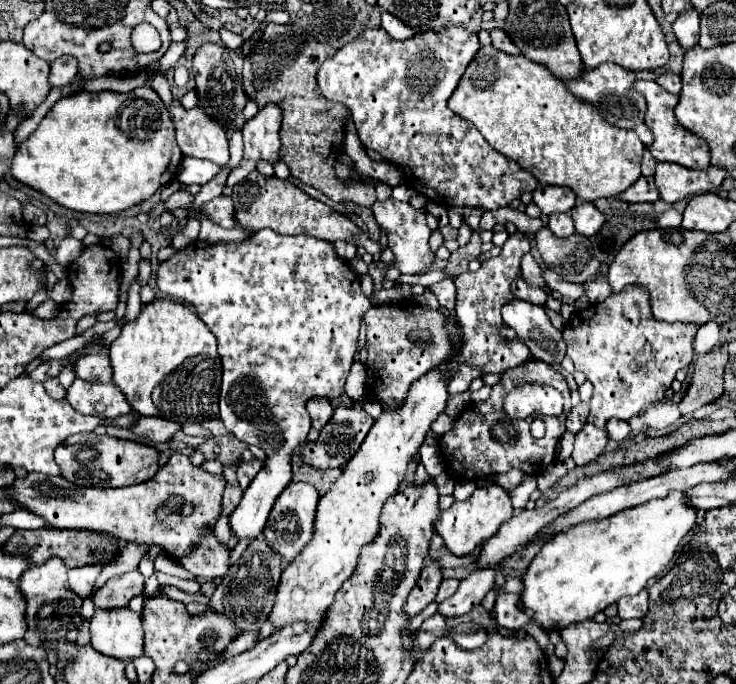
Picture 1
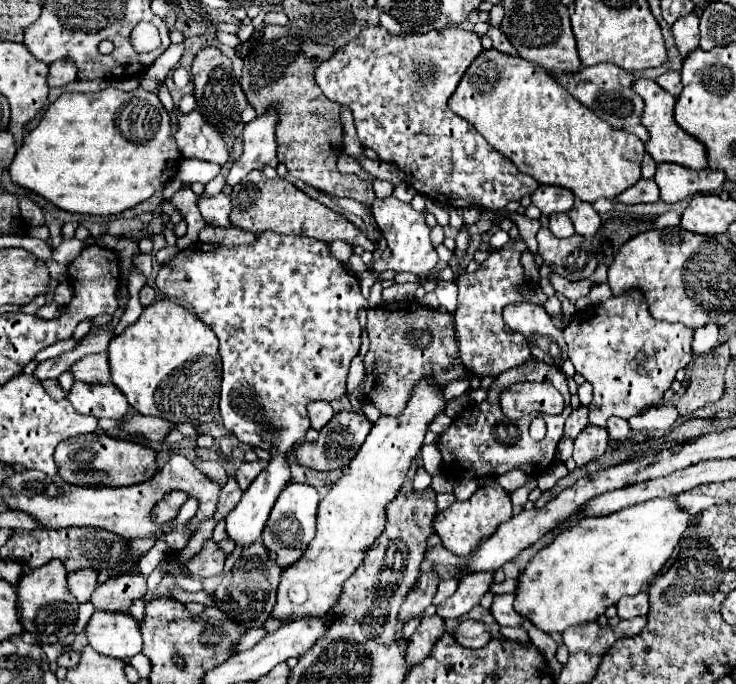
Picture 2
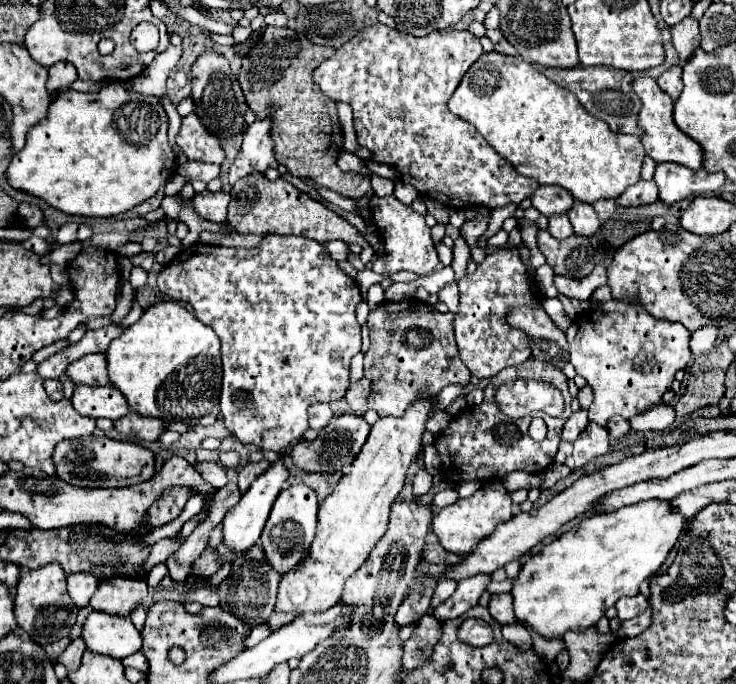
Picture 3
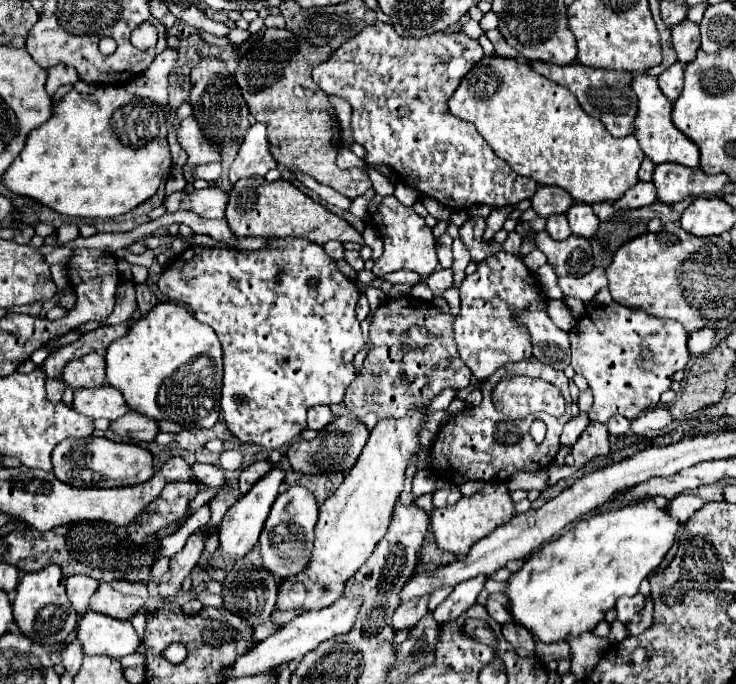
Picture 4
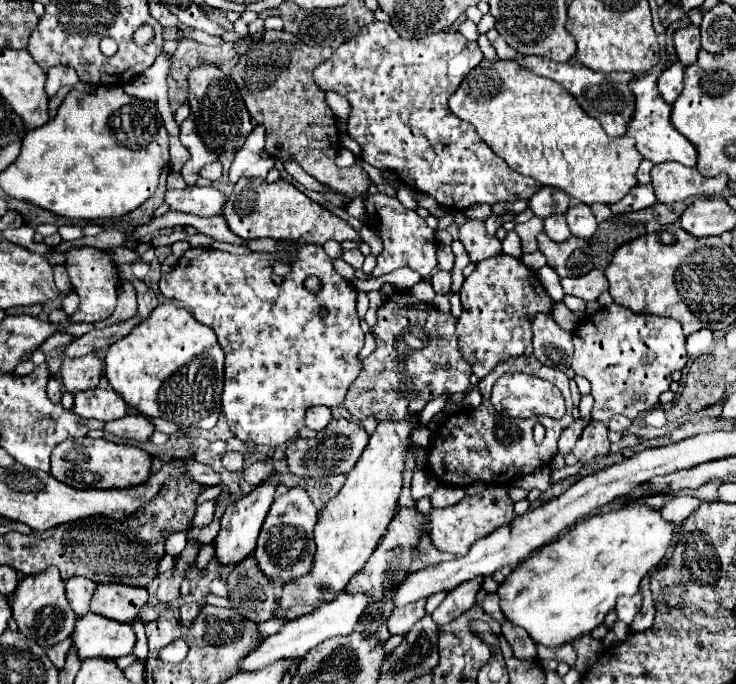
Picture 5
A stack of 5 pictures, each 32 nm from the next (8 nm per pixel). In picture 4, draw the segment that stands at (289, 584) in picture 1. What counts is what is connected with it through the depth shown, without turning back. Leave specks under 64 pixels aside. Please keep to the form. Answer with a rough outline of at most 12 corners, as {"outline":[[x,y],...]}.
{"outline":[[424,408],[378,420],[278,610],[342,596],[388,530]]}

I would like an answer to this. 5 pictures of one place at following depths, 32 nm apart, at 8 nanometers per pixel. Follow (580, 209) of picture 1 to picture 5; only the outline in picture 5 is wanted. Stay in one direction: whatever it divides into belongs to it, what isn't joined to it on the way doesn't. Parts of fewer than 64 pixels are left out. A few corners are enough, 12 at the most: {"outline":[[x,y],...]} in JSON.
{"outline":[[572,204],[566,216],[572,236],[588,240],[598,226],[590,206]]}

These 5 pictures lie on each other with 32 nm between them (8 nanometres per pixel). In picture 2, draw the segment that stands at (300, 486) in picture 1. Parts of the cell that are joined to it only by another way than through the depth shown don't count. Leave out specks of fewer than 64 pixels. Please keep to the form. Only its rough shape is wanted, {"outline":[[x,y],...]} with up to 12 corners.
{"outline":[[292,482],[262,532],[282,570],[316,532],[318,492]]}

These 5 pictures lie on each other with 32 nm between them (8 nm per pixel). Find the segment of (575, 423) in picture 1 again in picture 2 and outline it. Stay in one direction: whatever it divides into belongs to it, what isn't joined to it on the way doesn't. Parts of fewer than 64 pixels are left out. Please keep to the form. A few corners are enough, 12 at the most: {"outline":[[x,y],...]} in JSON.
{"outline":[[588,408],[572,410],[564,438],[574,440],[588,426]]}

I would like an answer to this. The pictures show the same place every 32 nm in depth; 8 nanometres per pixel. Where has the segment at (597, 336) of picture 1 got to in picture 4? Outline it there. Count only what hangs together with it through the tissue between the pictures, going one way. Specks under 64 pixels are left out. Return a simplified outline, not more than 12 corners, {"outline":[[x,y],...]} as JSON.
{"outline":[[616,302],[570,330],[590,420],[658,406],[690,360],[680,322]]}

